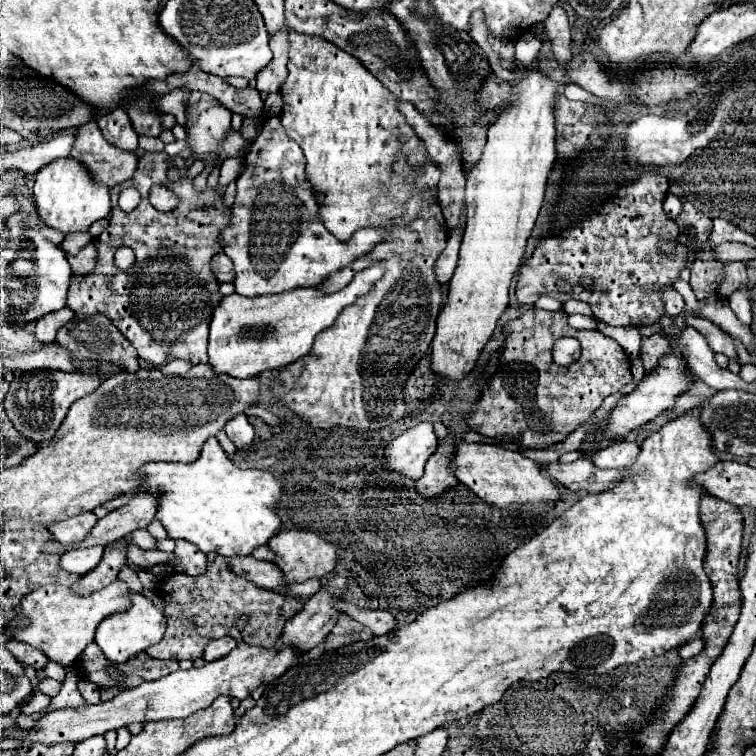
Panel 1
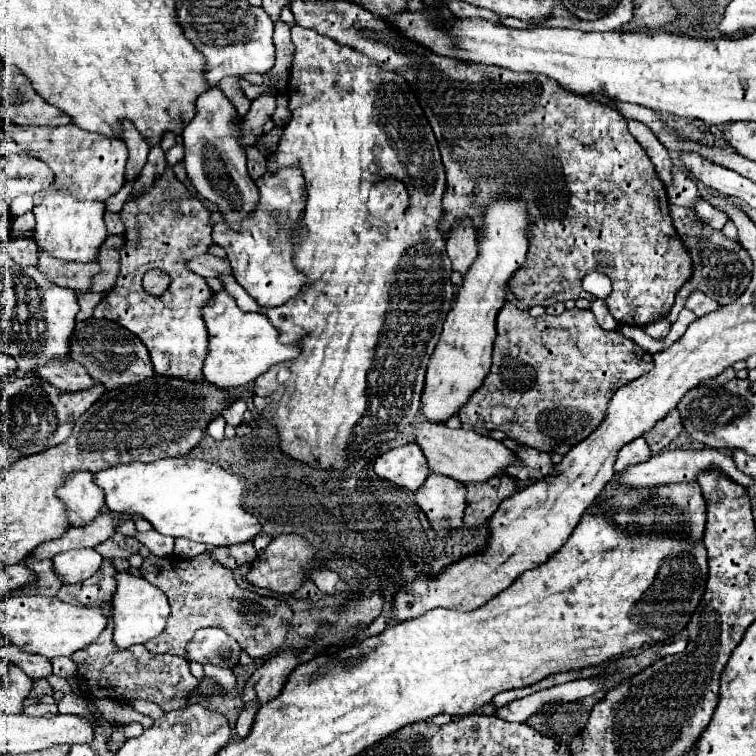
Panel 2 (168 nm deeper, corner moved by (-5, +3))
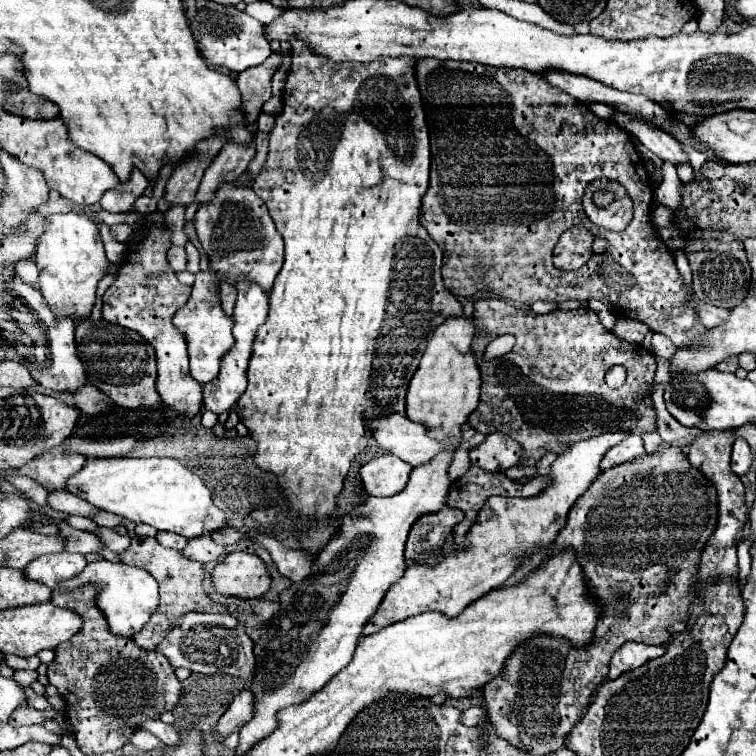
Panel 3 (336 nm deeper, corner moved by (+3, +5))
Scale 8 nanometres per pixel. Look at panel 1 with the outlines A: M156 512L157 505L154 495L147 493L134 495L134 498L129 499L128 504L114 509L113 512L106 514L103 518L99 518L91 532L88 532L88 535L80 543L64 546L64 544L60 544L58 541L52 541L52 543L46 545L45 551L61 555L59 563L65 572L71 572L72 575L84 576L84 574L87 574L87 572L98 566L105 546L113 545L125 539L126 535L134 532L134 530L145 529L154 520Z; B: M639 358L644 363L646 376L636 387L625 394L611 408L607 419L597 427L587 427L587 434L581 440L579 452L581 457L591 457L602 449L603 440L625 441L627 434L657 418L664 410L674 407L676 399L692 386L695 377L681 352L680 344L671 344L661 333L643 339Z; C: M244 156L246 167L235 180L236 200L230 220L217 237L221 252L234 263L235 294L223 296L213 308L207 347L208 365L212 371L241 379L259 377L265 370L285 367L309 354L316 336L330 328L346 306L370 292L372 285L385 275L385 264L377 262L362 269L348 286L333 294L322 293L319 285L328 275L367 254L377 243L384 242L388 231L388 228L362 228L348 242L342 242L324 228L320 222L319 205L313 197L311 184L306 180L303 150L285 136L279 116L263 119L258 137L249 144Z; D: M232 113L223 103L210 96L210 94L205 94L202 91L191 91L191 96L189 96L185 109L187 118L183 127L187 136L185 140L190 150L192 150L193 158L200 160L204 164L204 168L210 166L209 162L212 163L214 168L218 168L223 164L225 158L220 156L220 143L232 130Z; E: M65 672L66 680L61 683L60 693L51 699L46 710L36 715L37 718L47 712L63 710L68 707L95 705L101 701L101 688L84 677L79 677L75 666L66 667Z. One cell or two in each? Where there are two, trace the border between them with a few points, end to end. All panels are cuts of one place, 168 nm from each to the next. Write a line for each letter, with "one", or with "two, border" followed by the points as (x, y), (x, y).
A: two, border (103, 547), (98, 544), (72, 548), (60, 554)
B: two, border (671, 344), (669, 350), (646, 373)
C: two, border (318, 287), (300, 287), (294, 290), (283, 291), (279, 294), (256, 297), (235, 293)
D: one
E: two, border (78, 676), (76, 686), (87, 704)

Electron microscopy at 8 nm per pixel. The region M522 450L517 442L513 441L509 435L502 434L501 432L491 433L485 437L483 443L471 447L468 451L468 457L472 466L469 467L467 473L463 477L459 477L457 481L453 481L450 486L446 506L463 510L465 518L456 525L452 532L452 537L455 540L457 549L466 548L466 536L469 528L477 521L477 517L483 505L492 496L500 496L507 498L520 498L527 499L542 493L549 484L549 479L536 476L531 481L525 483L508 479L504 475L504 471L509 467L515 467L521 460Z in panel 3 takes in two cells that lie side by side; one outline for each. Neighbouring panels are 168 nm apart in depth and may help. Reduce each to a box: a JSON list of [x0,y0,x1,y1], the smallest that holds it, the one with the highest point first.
[[468,433,522,472],[446,465,549,549]]

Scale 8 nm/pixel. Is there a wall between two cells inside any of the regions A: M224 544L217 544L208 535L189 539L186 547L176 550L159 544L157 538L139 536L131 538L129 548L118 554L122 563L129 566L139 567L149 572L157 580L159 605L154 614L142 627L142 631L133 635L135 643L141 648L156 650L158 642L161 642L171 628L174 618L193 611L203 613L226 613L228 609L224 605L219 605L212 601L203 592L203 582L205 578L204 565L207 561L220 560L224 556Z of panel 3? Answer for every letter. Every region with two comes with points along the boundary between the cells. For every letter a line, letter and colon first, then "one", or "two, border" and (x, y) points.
A: two, border (178, 550), (180, 554), (192, 560), (197, 560), (202, 564)

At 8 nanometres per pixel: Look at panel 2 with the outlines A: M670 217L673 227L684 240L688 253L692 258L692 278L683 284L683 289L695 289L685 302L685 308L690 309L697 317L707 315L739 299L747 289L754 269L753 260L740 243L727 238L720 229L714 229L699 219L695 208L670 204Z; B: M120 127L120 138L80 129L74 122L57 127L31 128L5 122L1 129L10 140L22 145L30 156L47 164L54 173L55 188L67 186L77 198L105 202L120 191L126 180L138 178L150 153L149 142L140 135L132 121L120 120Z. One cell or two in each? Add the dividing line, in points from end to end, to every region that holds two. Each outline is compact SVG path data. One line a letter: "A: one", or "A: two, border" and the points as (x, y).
A: two, border (695, 290), (701, 290), (719, 305)
B: two, border (120, 138), (127, 148), (124, 172), (126, 179)

